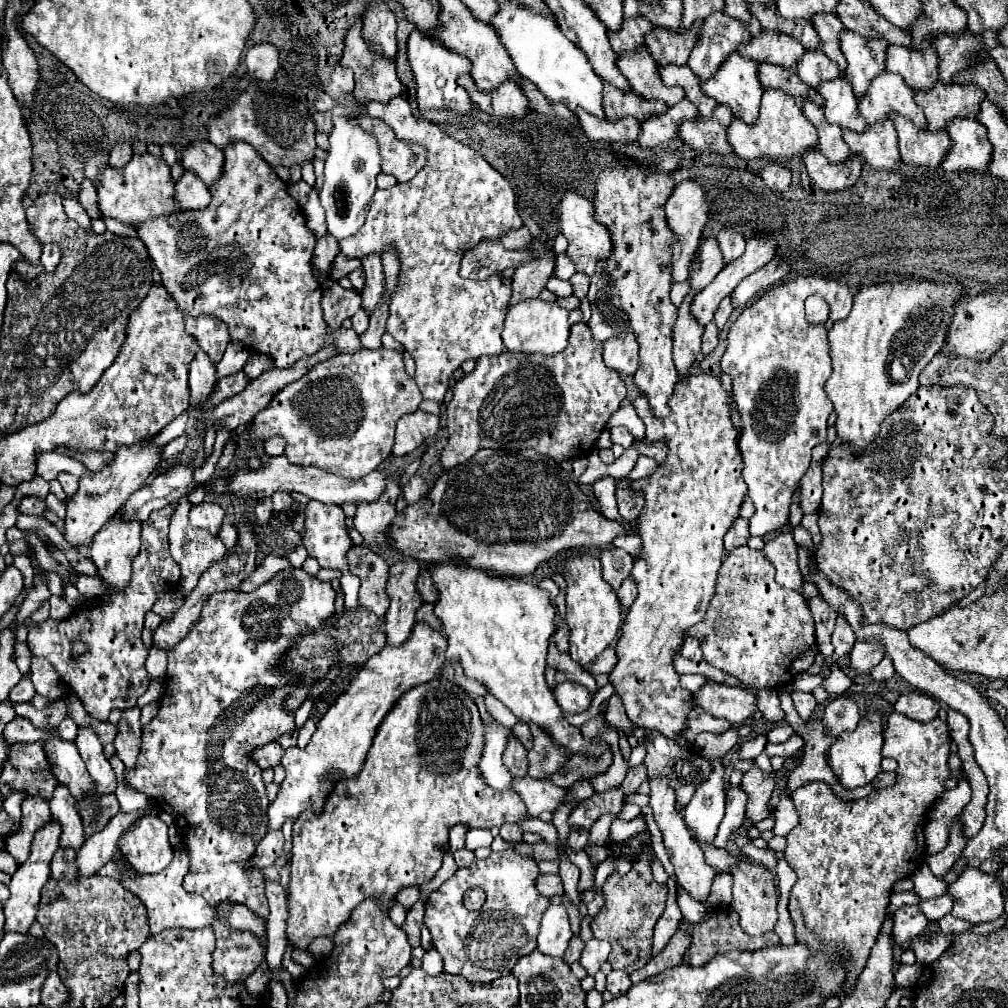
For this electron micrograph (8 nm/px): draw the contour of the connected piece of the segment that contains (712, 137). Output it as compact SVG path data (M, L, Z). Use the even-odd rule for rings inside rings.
M717 105L711 119L695 117L693 121L683 121L679 125L679 139L693 149L713 151L713 153L733 153L727 137L727 123L733 121L733 111L727 105Z

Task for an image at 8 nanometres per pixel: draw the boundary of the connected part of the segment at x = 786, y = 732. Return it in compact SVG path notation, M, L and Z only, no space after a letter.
M785 723L785 725L775 725L771 731L767 733L767 740L769 743L779 744L787 741L795 731Z

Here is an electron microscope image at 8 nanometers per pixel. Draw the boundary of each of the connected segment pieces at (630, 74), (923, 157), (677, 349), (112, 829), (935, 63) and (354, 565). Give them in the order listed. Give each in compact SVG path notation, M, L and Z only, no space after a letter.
M639 51L639 55L623 55L623 59L617 57L615 63L629 81L631 89L645 99L661 99L667 105L675 105L685 97L681 87L663 85L657 73L657 63L651 59L649 51Z
M891 111L891 121L895 123L897 139L899 139L899 153L901 159L911 165L927 165L927 167L939 167L951 139L947 131L919 131L909 119L895 115Z
M691 291L683 303L679 305L679 319L673 327L673 359L675 367L679 371L679 377L683 379L695 361L697 353L701 351L701 335L703 335L703 325L695 323L695 317L691 315L691 299L697 295L697 291Z
M117 813L111 823L101 831L89 837L77 855L79 865L79 879L95 875L105 863L109 863L117 851L117 841L127 831L129 825L133 825L141 813Z
M923 39L921 49L907 49L907 47L887 47L887 63L885 69L891 73L899 73L907 87L919 91L919 89L931 89L935 81L939 79L939 59L933 49L933 45Z
M363 545L351 547L347 552L347 560L349 571L361 579L359 605L383 617L389 607L389 599L385 593L389 565L377 553Z

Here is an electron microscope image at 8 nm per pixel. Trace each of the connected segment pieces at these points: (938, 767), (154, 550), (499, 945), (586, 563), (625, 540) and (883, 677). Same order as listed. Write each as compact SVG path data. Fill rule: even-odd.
M893 711L887 719L885 743L881 751L883 757L895 759L899 763L897 781L893 787L875 789L871 795L853 801L837 797L831 785L821 781L805 783L791 793L793 803L799 811L799 823L787 835L785 861L797 873L797 883L793 885L789 897L789 913L795 923L795 935L797 941L807 943L811 951L851 953L853 967L849 967L851 971L845 981L847 993L855 987L855 981L867 963L871 947L875 945L881 933L881 925L885 921L885 907L889 905L893 883L911 877L921 867L921 855L925 857L927 853L923 835L927 811L947 791L947 787L943 787L943 781L957 779L957 775L947 765L951 753L949 745L951 737L947 723L941 721L939 717L923 723L907 719L901 713Z
M171 503L159 511L153 511L143 523L141 553L133 561L133 579L123 591L109 589L111 601L101 601L101 607L81 607L69 619L47 619L29 629L27 645L31 653L53 663L55 671L61 675L61 681L79 695L85 711L93 719L107 721L113 709L125 711L135 707L137 697L147 691L151 677L145 669L145 659L149 649L141 641L145 613L153 607L157 597L165 593L167 583L177 583L181 577L179 565L171 559L167 543L167 529L175 507L177 503ZM75 639L87 643L89 647L89 653L81 655L77 661L71 659L71 641Z
M501 851L491 853L487 859L475 859L469 867L457 869L449 881L445 881L437 891L431 893L429 901L425 903L425 925L431 931L433 947L443 957L445 973L461 975L467 981L475 983L491 983L491 979L497 979L499 975L509 975L521 957L535 951L539 923L549 903L549 899L543 897L535 887L537 877L539 867L537 861L531 859L531 855L519 855L517 851ZM473 887L481 887L487 895L479 911L469 911L463 907L463 893Z
M575 555L563 565L563 579L567 581L565 623L569 627L569 655L581 667L589 665L611 641L617 637L621 621L621 605L611 585L601 577L601 563L593 555Z
M633 527L631 531L627 531L627 535L619 535L619 539L615 539L613 545L625 549L629 555L639 555L641 539L639 539L639 535L635 533L635 527Z
M883 657L883 661L871 671L871 677L875 679L875 681L887 681L887 679L891 679L893 677L893 667L891 667L891 659L887 659L887 657Z

